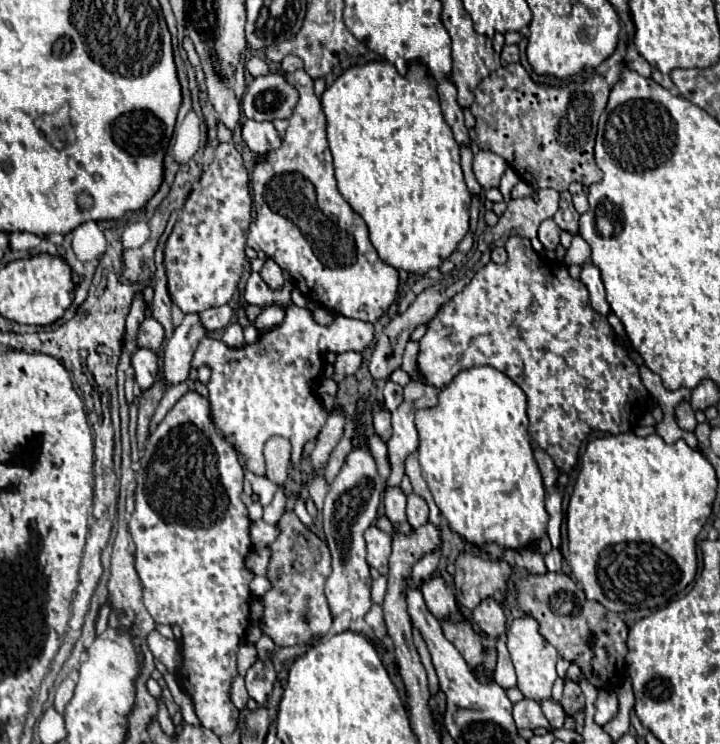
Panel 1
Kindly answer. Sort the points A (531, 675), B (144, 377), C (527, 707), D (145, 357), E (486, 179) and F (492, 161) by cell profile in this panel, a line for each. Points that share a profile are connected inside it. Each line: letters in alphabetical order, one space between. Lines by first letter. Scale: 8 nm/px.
A
B D
C
E F

